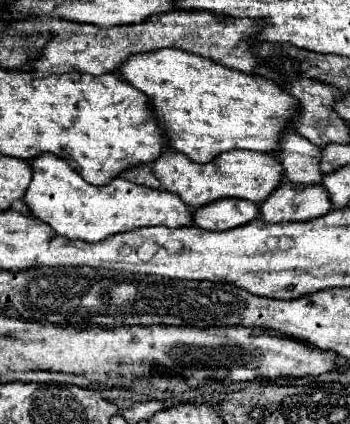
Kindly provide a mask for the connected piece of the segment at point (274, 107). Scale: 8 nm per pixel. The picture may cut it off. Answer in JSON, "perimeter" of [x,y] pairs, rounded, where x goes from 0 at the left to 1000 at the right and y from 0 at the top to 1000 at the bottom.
{"perimeter":[[[466,113],[374,132],[340,175],[426,226],[443,278],[471,302],[483,349],[591,387],[654,354],[797,358],[797,325],[854,274],[854,241],[809,203],[614,151],[569,127]]]}

